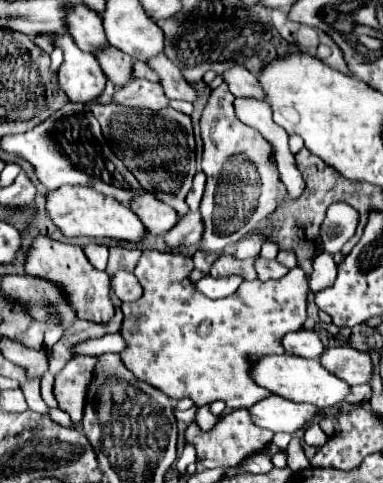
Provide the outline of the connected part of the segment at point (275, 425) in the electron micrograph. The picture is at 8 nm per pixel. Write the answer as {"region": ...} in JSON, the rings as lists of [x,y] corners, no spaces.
{"region":[[[272,394],[250,408],[250,420],[266,430],[292,434],[310,422],[316,412],[318,408],[312,404],[296,404]]]}

